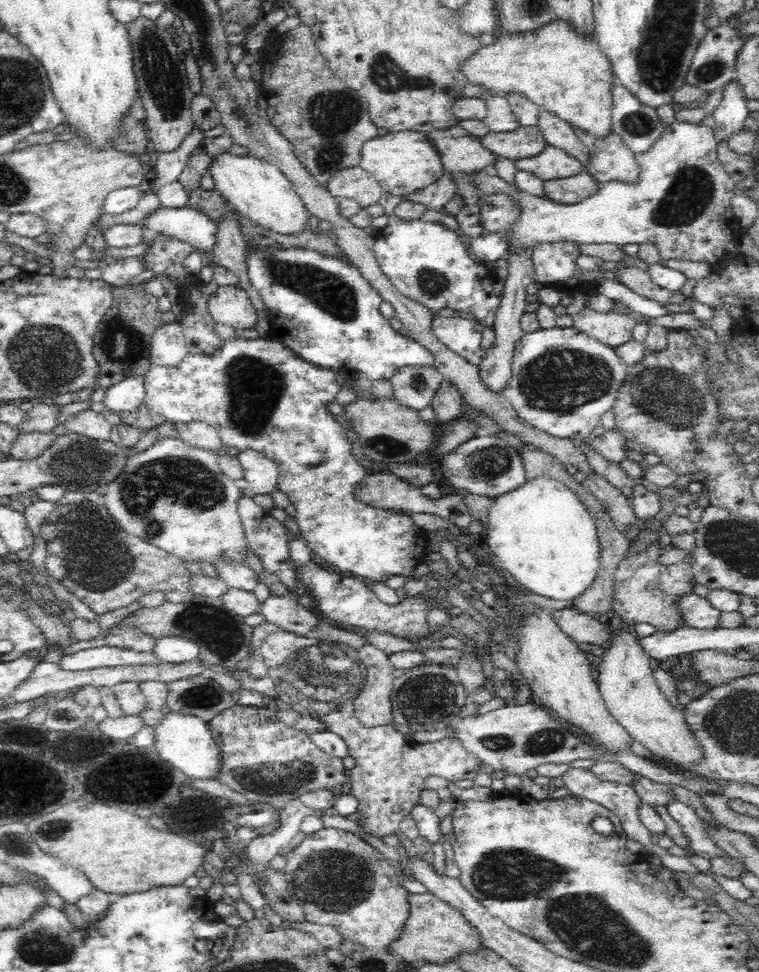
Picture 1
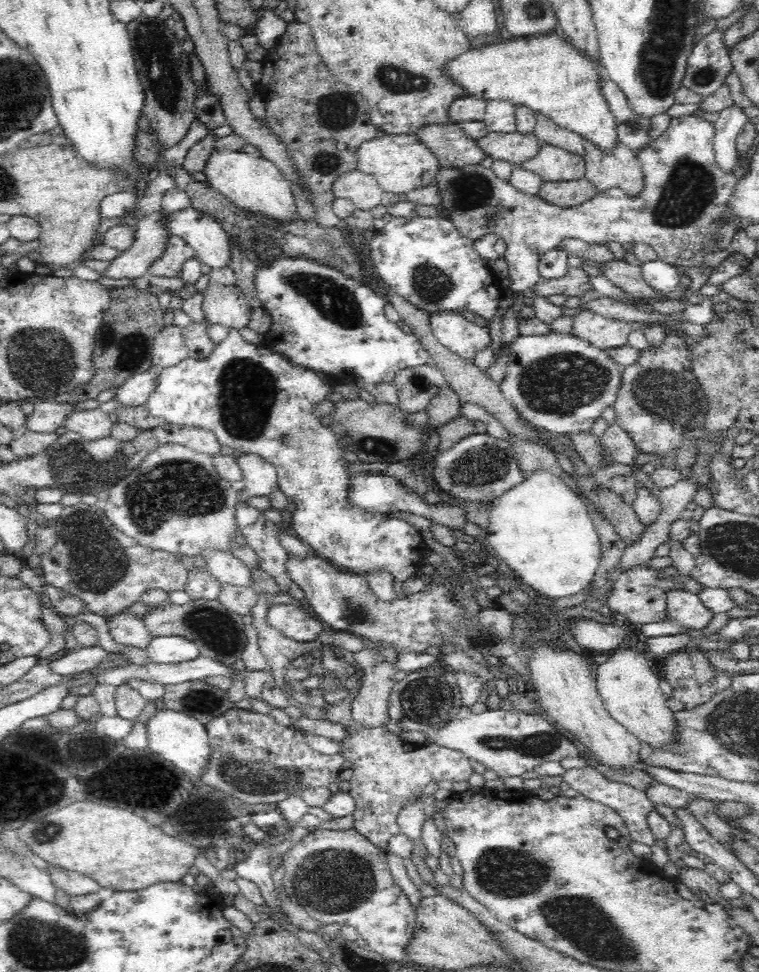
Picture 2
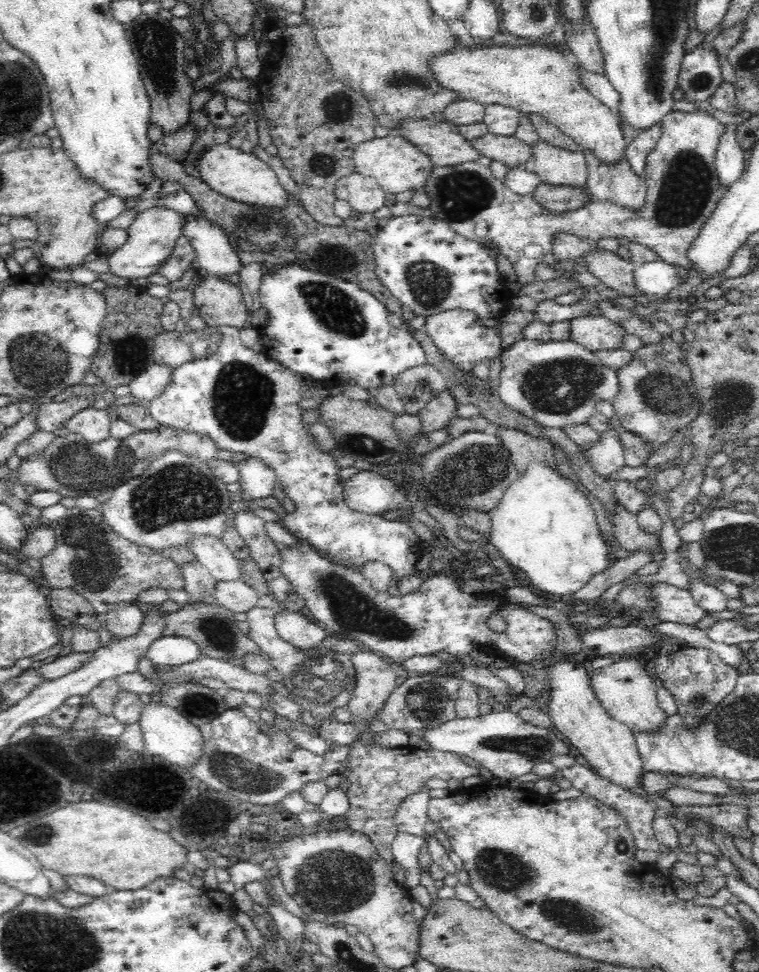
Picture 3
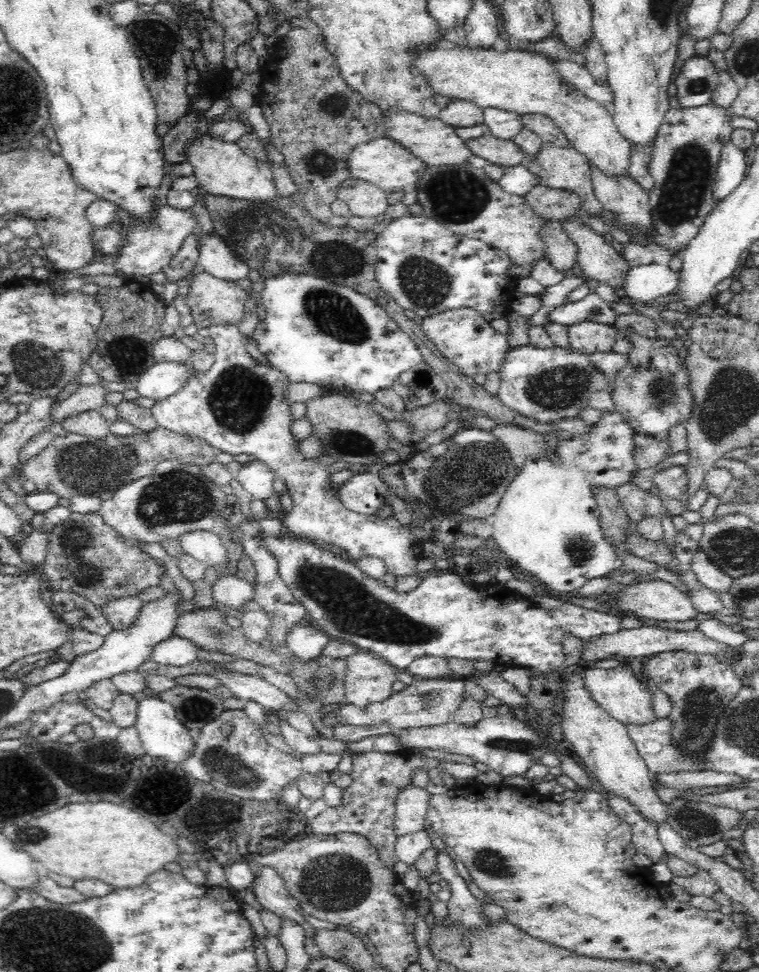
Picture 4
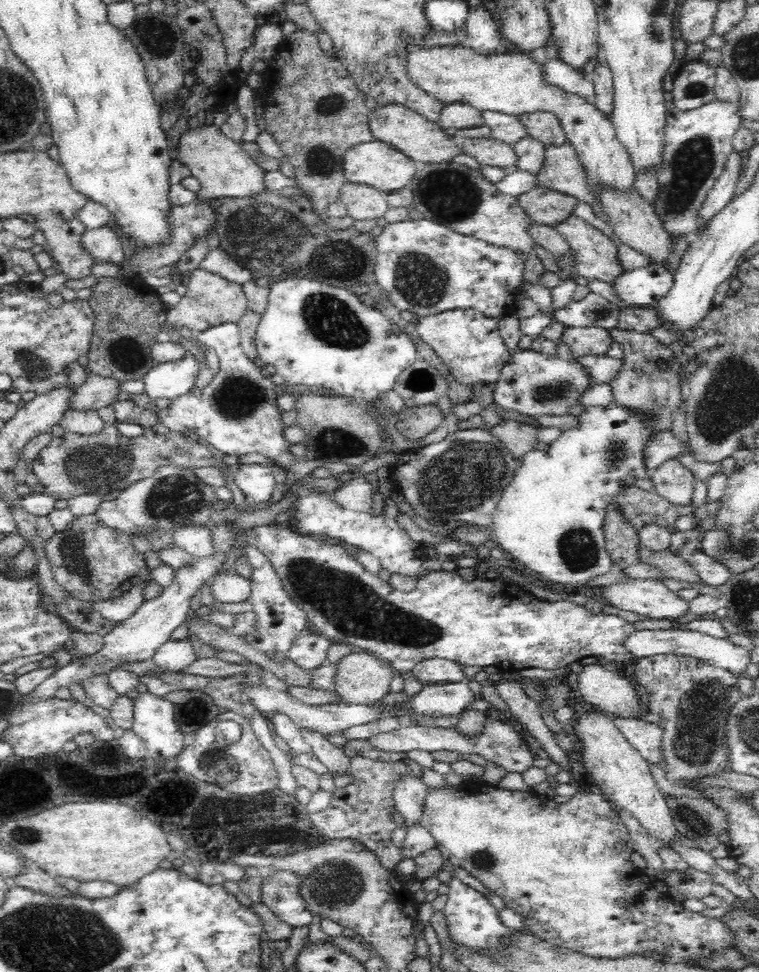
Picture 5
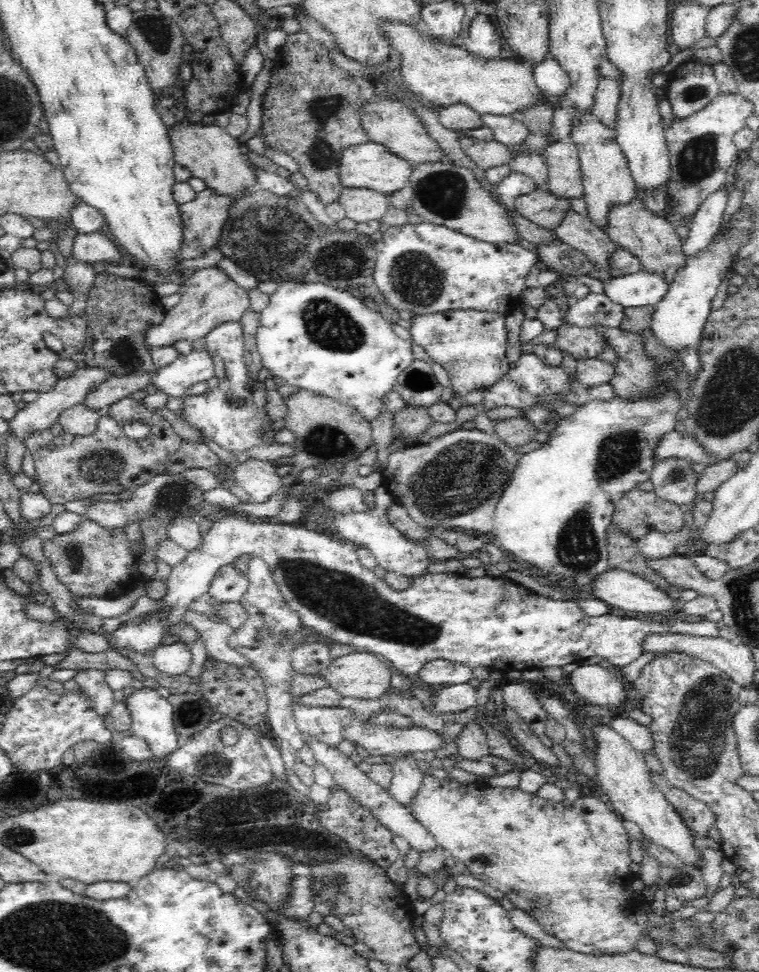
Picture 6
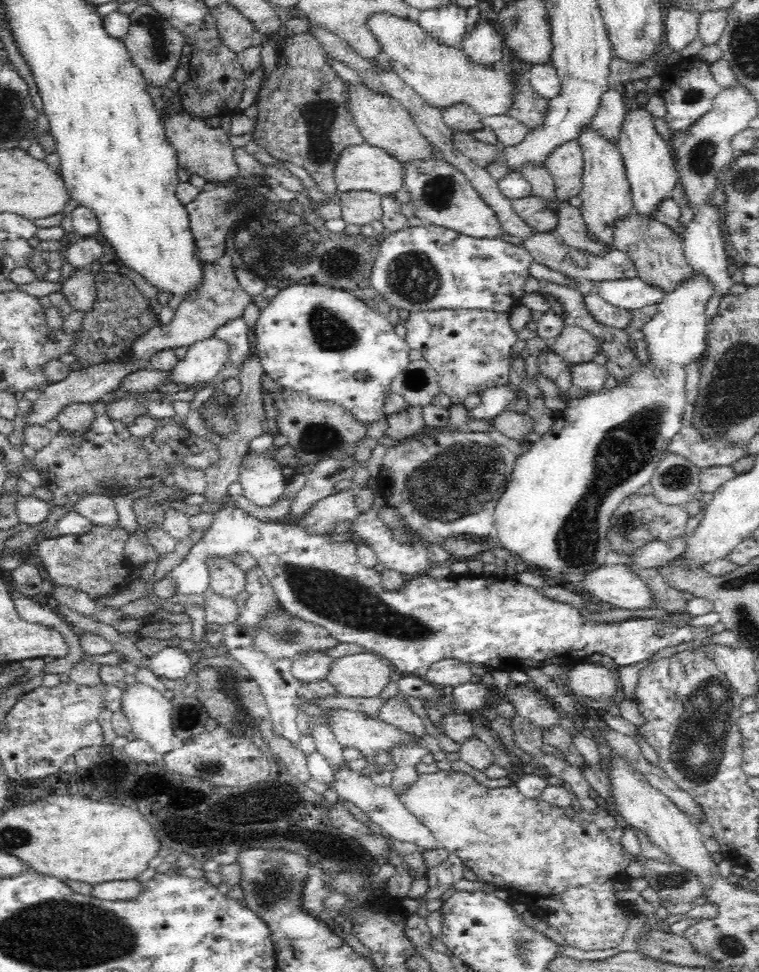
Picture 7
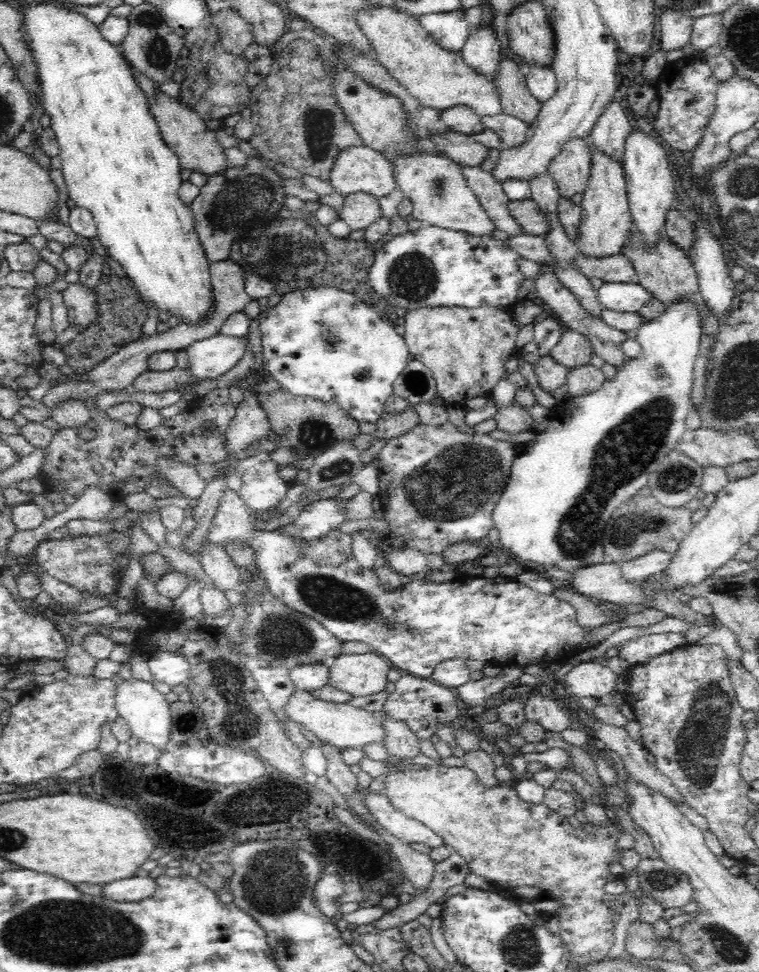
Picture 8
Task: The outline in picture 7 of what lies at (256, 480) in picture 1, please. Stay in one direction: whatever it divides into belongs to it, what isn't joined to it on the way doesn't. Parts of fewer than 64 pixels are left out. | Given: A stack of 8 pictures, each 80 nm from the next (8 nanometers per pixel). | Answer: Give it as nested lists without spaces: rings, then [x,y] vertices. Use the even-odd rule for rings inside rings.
[[[262,454],[258,456],[246,455],[239,468],[238,481],[240,482],[243,492],[242,494],[250,500],[251,504],[257,507],[270,507],[281,498],[286,477],[282,475],[283,466],[272,457],[264,457]]]

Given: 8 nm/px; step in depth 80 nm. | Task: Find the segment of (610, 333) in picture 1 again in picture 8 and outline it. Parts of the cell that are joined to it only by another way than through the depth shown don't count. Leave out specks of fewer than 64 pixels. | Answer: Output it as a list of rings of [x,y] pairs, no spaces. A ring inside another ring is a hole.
[[[563,329],[558,344],[552,348],[550,355],[561,367],[574,370],[580,366],[589,364],[592,356],[592,343],[580,332]]]

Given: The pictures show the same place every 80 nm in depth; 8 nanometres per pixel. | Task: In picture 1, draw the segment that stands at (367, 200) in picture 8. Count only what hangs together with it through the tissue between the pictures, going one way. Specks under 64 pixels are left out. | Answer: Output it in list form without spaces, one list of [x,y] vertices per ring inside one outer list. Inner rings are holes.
[[[360,165],[338,171],[327,182],[327,189],[332,196],[354,199],[360,208],[377,204],[382,194],[382,187]]]

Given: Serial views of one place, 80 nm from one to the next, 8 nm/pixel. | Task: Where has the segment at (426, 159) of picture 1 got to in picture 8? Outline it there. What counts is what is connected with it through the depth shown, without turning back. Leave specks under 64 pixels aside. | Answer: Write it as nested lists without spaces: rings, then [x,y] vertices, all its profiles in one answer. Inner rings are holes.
[[[366,145],[351,146],[340,151],[329,173],[329,182],[338,194],[348,196],[363,192],[373,197],[388,196],[397,189],[393,182],[392,166],[389,157],[380,151]]]

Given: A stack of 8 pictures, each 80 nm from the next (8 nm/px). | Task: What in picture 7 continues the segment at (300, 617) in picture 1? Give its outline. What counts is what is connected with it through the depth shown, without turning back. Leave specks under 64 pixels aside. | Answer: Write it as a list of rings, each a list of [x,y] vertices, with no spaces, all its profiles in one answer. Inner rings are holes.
[[[306,651],[302,655],[296,655],[292,660],[291,671],[298,682],[314,682],[324,680],[330,670],[333,659],[324,651]]]

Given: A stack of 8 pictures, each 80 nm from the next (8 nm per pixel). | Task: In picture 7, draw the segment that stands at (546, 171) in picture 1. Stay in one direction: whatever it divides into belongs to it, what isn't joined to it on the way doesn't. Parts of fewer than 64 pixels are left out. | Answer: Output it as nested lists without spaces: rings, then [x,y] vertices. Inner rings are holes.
[[[577,139],[556,147],[545,162],[555,184],[555,198],[568,201],[579,196],[583,187],[583,151]]]

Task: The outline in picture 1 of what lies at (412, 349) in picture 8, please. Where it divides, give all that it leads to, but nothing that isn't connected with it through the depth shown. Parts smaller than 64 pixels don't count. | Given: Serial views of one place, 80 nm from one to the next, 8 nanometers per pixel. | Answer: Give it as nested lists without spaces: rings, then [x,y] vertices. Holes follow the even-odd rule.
[[[440,317],[431,320],[431,329],[451,352],[462,356],[468,363],[480,365],[485,351],[482,349],[484,324],[462,317]]]

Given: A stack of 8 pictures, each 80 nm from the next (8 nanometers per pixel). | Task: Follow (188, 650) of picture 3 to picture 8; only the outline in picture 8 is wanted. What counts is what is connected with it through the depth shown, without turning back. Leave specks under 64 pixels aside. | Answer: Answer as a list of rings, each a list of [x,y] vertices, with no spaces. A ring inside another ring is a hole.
[[[155,651],[147,662],[157,682],[166,682],[173,687],[190,679],[191,666],[188,659],[178,653]]]

